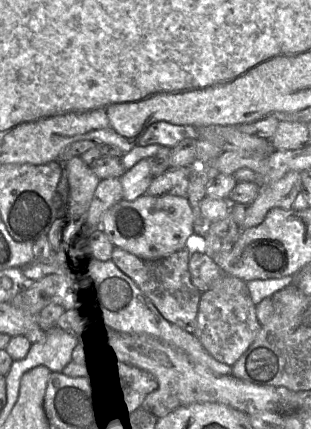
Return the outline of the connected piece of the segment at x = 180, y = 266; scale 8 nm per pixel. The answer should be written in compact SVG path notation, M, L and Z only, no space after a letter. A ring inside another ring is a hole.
M118 247L112 253L112 261L136 283L163 318L194 335L202 293L191 281L189 257L186 248L159 260L145 260Z

